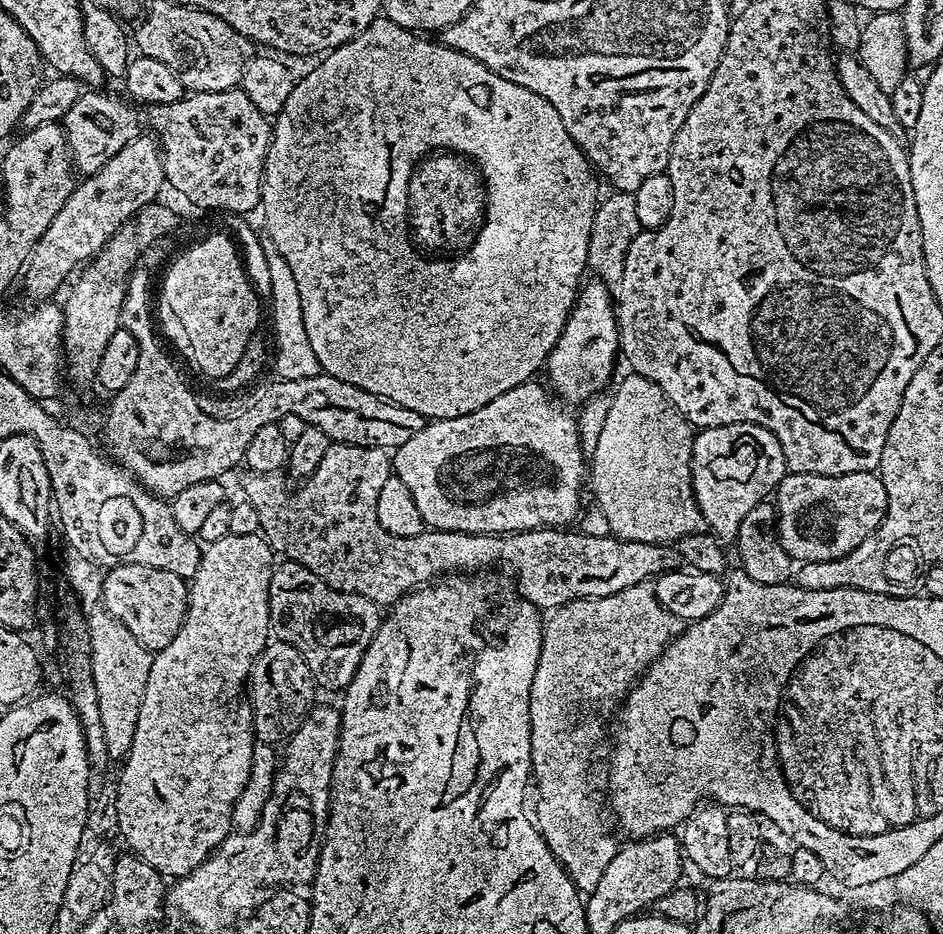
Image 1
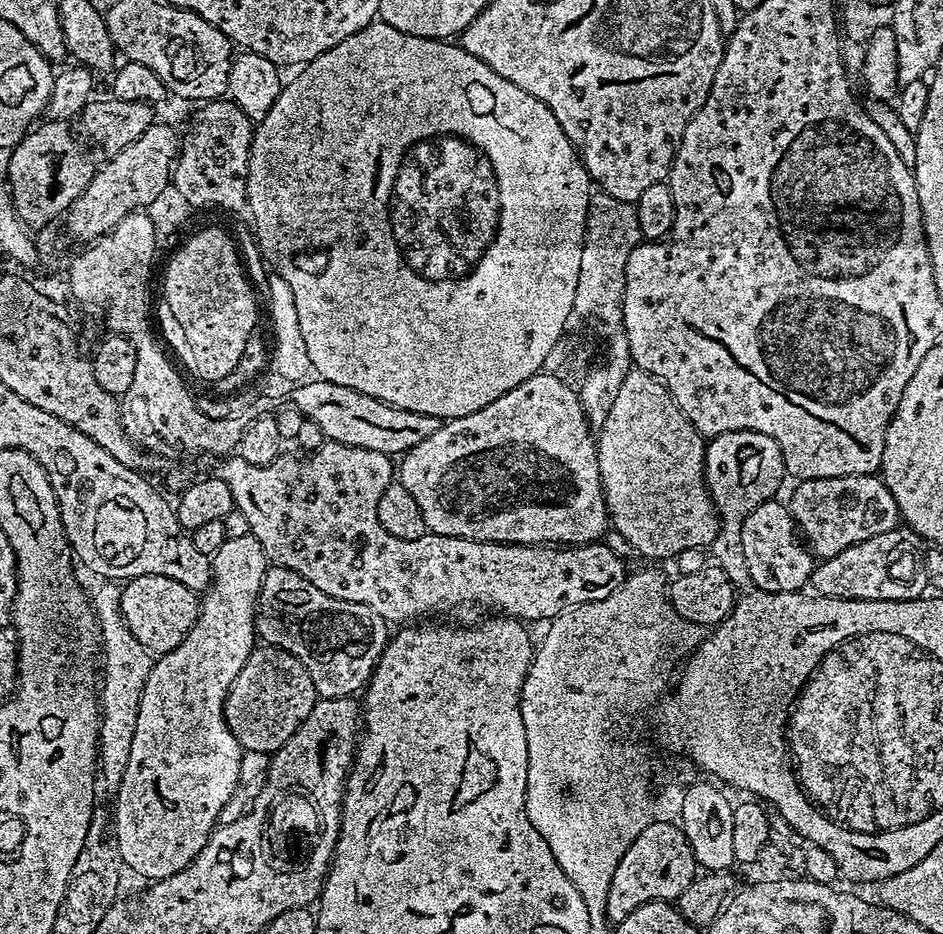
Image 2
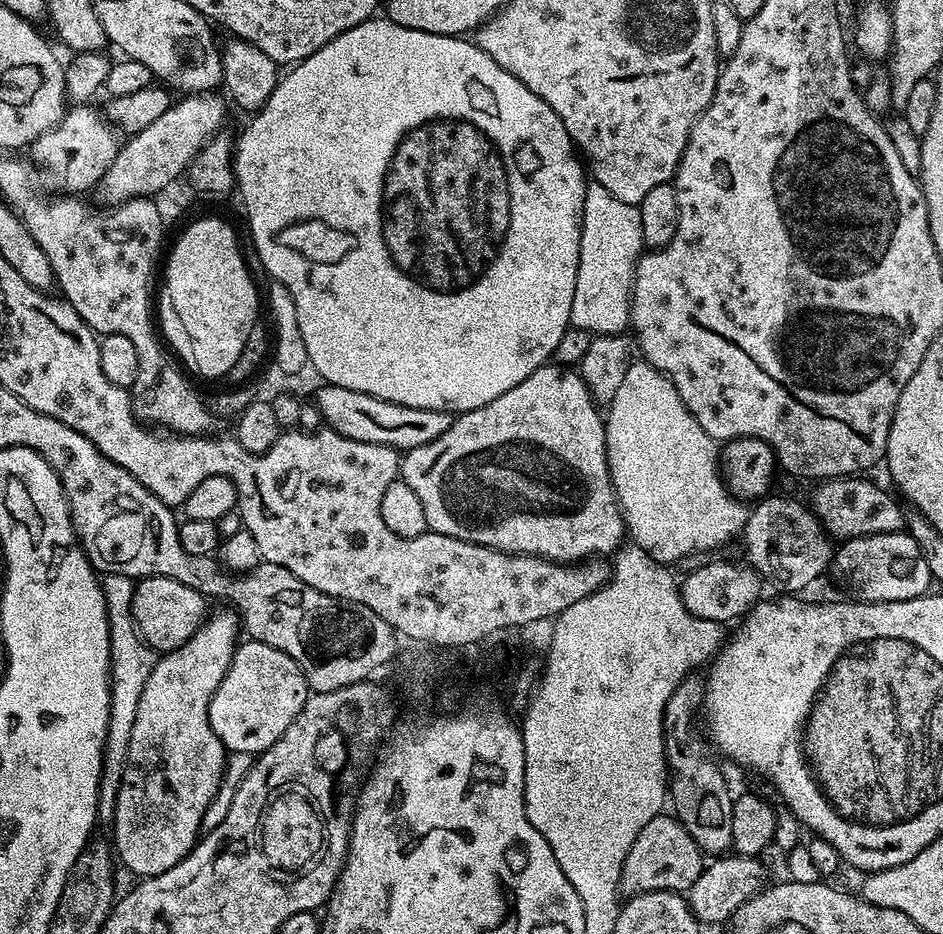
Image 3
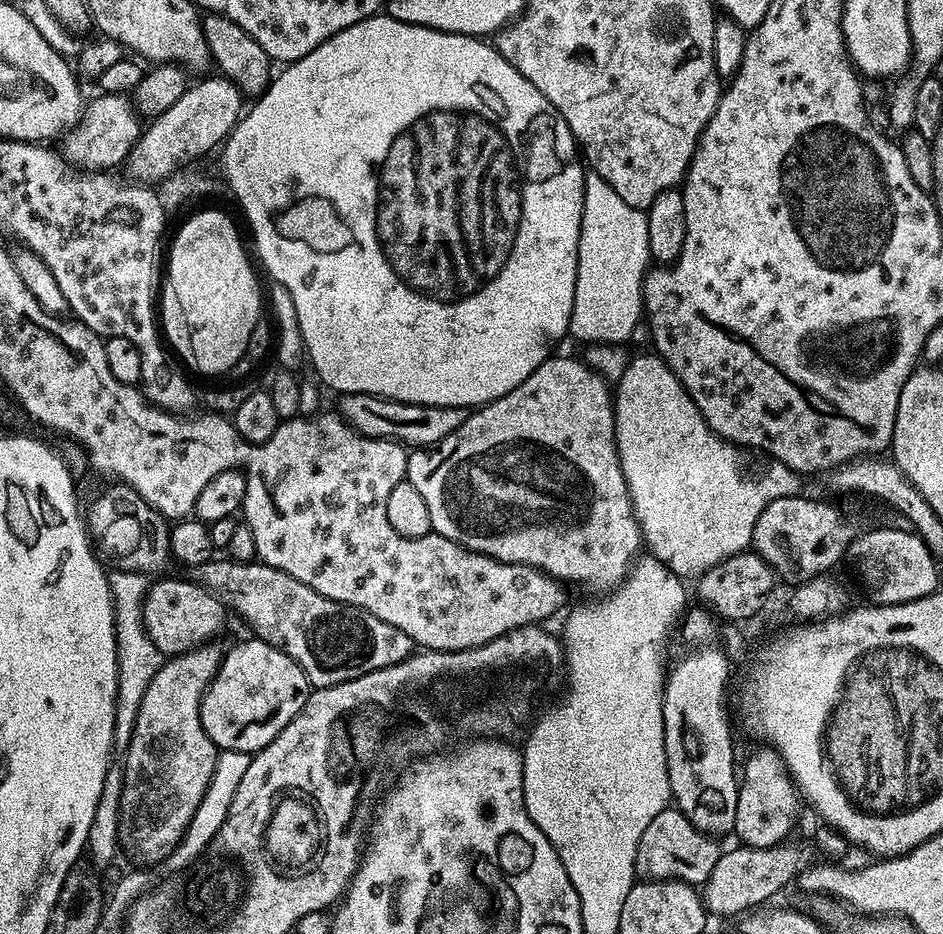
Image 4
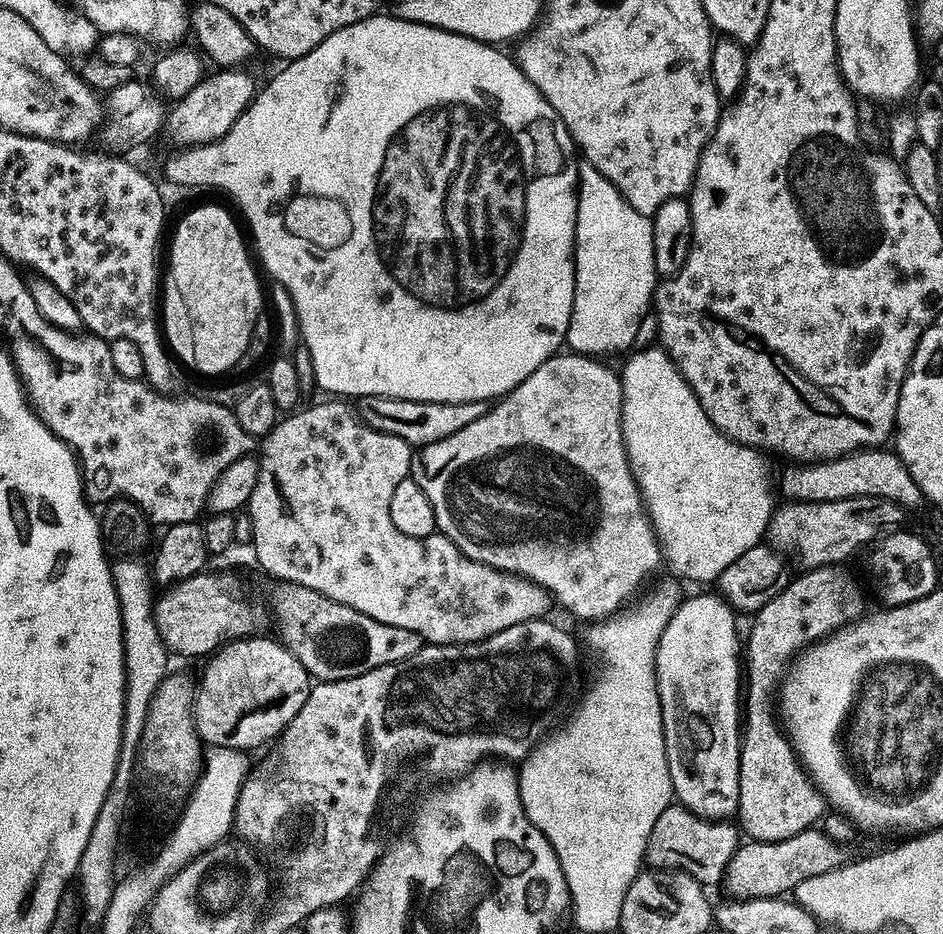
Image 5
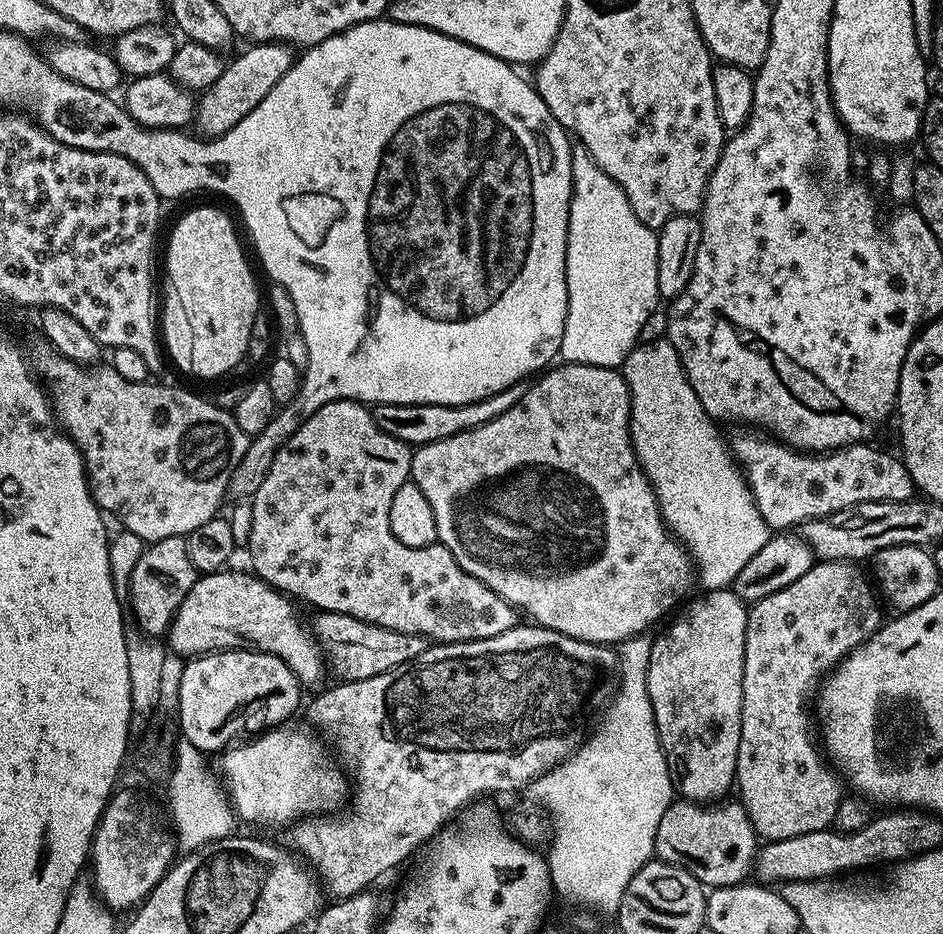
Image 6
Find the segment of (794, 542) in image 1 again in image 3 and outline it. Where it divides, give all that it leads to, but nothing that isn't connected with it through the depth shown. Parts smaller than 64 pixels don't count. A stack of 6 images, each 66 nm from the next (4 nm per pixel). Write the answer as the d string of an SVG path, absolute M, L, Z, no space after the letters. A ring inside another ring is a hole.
M833 478L817 487L820 489L816 492L814 511L825 529L836 538L877 536L883 532L901 531L905 527L905 509L899 508L888 493L882 492L870 481L856 479L860 478Z

